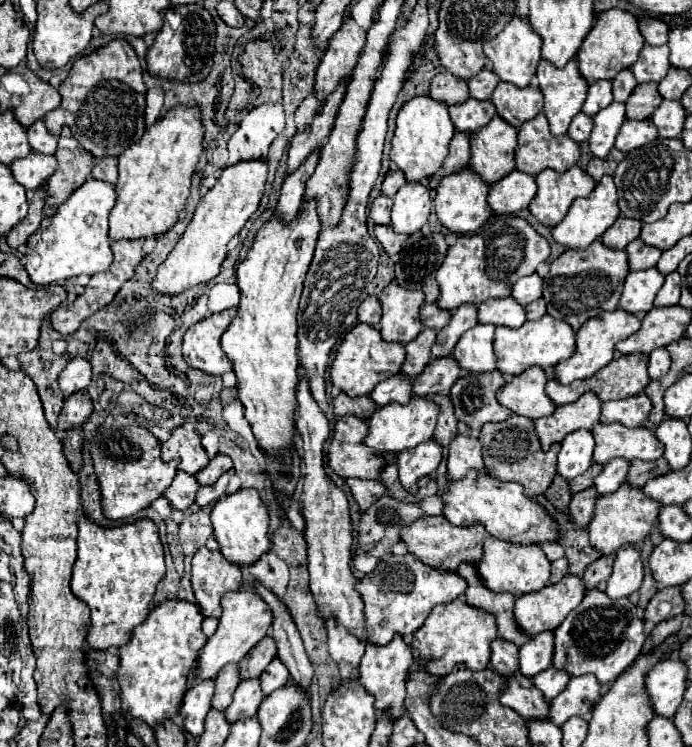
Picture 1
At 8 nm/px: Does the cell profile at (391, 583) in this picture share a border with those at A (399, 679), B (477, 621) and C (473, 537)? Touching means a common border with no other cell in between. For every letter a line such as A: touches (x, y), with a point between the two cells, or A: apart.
A: touches (387, 642)
B: touches (433, 608)
C: touches (430, 565)

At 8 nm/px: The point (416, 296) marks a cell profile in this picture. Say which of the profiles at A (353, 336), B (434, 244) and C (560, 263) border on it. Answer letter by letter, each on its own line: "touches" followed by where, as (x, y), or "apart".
A: touches (385, 338)
B: touches (411, 289)
C: apart

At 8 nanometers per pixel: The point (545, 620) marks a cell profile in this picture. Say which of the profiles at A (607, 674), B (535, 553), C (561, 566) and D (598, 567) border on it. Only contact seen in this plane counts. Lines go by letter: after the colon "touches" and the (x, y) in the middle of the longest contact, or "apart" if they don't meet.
A: touches (570, 611)
B: touches (533, 591)
C: touches (560, 579)
D: touches (584, 583)

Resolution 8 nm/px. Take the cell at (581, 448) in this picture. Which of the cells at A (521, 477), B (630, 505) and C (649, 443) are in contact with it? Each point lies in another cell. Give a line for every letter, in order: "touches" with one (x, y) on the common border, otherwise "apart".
A: touches (557, 458)
B: apart
C: touches (594, 445)

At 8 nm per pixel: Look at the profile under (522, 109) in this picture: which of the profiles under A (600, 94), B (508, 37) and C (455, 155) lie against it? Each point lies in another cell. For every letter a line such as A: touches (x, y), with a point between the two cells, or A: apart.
A: apart
B: touches (517, 85)
C: apart

